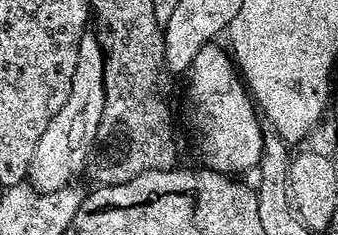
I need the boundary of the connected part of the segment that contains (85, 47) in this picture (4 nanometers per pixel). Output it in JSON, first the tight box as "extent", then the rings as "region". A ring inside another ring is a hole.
{"extent":[28,31,105,193],"region":[[[87,31],[80,39],[80,55],[76,55],[76,71],[72,74],[72,91],[68,91],[68,99],[64,107],[48,123],[48,131],[40,135],[38,150],[34,153],[34,158],[30,160],[30,171],[28,181],[35,190],[43,193],[52,193],[59,189],[65,189],[71,184],[74,173],[83,172],[88,158],[91,156],[94,140],[100,127],[100,115],[104,115],[104,59],[105,53],[102,45],[98,42],[97,36],[93,32]]]}

